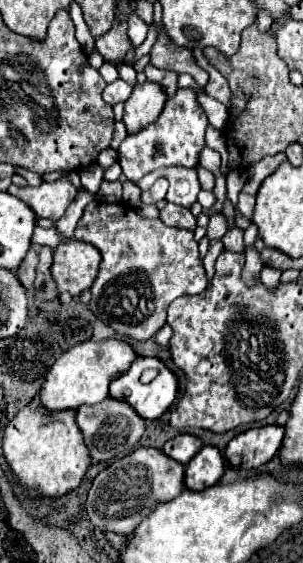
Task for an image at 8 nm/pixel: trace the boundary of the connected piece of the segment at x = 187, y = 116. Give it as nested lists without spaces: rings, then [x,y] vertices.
[[[186,87],[178,89],[164,105],[160,117],[138,133],[128,135],[118,147],[118,163],[130,181],[140,181],[144,175],[160,167],[196,167],[200,153],[206,147],[204,133],[208,129],[208,117],[198,103],[196,91]]]

